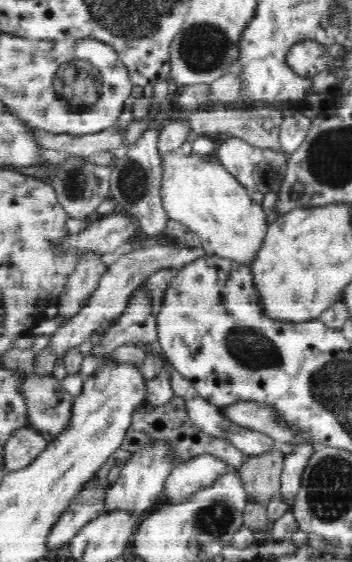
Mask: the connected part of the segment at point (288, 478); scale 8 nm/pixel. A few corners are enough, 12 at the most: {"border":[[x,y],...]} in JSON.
{"border":[[301,443],[284,457],[281,492],[291,508],[317,447]]}

